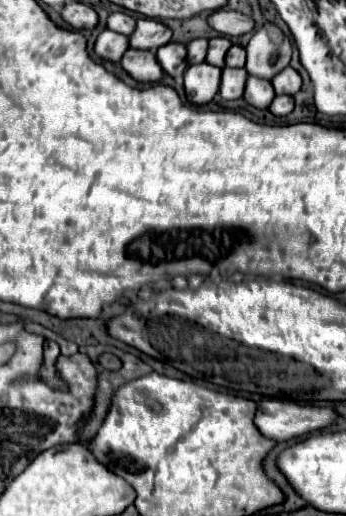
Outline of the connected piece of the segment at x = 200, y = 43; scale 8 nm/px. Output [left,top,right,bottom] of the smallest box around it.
[187,38,207,64]

